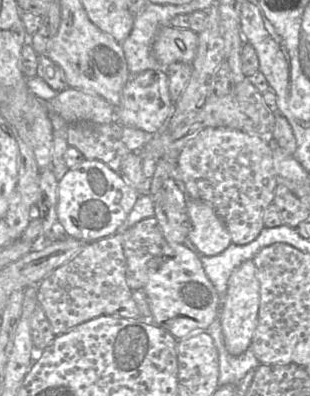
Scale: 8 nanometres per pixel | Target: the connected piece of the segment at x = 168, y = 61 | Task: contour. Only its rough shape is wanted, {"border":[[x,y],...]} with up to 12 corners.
{"border":[[168,24],[153,54],[164,69],[193,61],[198,34]]}

